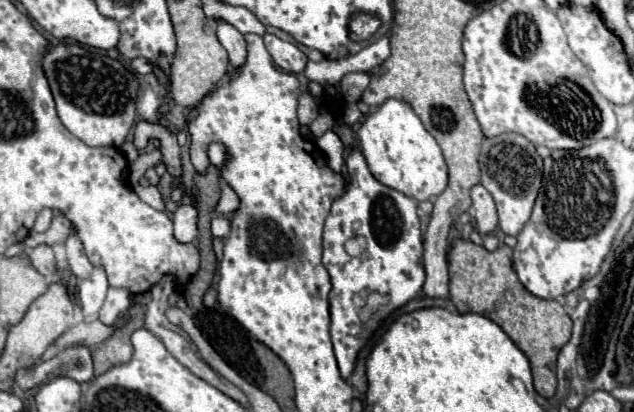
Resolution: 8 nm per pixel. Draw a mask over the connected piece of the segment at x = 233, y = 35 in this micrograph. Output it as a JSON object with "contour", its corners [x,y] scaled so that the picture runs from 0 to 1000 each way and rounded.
{"contour":[[[344,53],[341,87],[344,87],[347,107],[356,117],[366,165],[382,160],[385,146],[388,146],[388,97],[385,97],[385,87],[369,63],[360,63],[360,53]]]}

